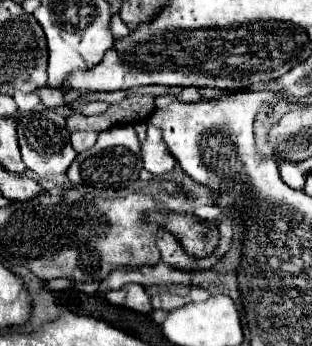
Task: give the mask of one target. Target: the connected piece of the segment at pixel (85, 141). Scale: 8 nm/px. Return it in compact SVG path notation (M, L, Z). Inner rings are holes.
M75 131L71 135L71 145L77 153L87 151L89 147L93 147L93 143L97 141L97 133L95 131Z

